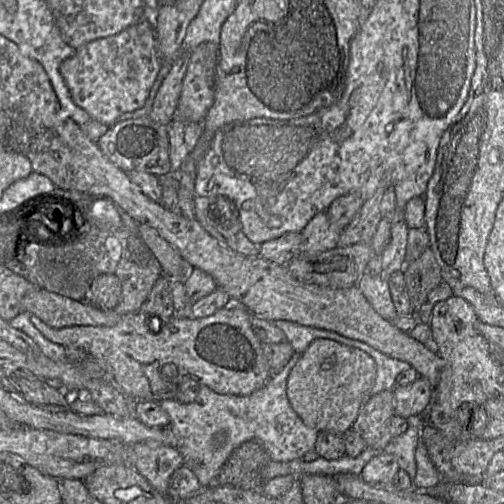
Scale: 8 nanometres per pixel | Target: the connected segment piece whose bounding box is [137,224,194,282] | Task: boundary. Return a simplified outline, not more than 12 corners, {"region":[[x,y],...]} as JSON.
{"region":[[156,229],[137,235],[159,261],[162,275],[187,280],[194,267]]}

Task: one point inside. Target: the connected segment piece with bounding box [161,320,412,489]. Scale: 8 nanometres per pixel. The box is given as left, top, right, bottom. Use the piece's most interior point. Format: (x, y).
(266, 415)

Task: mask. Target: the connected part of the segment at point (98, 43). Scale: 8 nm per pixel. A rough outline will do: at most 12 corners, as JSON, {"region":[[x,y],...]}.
{"region":[[140,19],[62,62],[74,103],[108,126],[145,105],[163,59]]}

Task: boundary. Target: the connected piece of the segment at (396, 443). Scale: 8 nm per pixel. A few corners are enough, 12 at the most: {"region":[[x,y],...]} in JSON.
{"region":[[425,415],[410,416],[405,433],[380,453],[393,455],[412,481]]}

